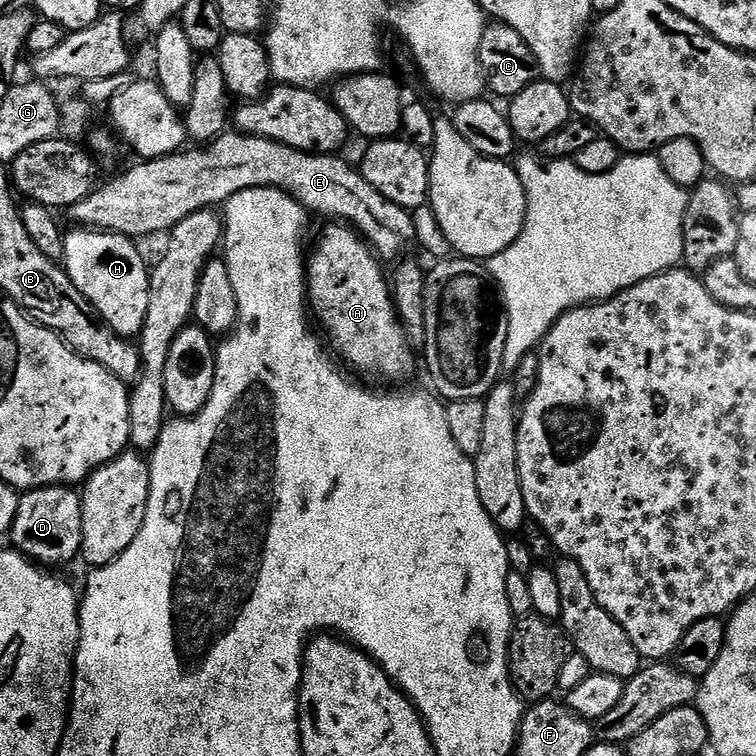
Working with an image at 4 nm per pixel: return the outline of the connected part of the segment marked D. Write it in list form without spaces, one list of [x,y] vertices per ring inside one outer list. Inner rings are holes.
[[[49,486],[25,491],[10,533],[11,547],[41,565],[68,564],[77,559],[82,546],[81,493],[72,486]]]

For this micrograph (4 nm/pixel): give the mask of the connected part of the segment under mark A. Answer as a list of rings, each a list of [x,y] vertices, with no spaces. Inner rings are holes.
[[[343,222],[325,223],[320,237],[316,240],[316,249],[311,249],[310,259],[306,264],[306,296],[310,301],[311,311],[320,319],[324,327],[323,335],[328,335],[327,343],[332,343],[333,353],[341,352],[344,360],[365,381],[389,380],[389,385],[396,386],[416,368],[414,349],[408,343],[400,318],[396,315],[396,303],[392,300],[392,289],[389,277],[384,276],[381,261],[372,251],[367,240],[355,228]]]

